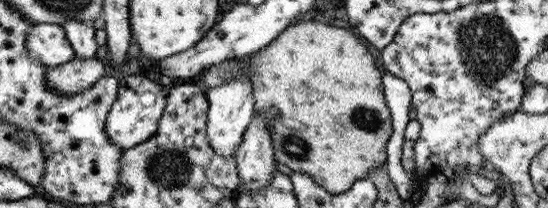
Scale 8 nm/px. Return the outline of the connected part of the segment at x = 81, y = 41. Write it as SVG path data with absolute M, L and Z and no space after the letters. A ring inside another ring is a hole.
M79 20L67 21L62 25L66 30L67 40L73 45L77 58L95 58L99 50L97 29L92 23L85 23Z

